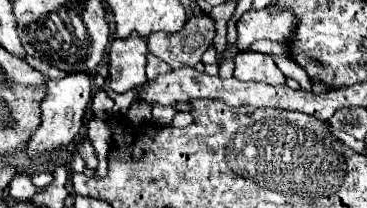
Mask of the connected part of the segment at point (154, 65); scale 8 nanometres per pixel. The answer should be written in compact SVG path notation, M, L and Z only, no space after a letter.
M148 55L148 65L146 65L146 75L148 75L148 79L158 77L160 73L168 73L168 71L172 71L168 63L164 63L162 59L158 59L158 57L154 57L154 55Z

